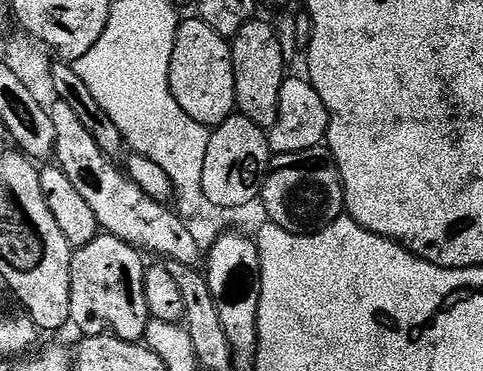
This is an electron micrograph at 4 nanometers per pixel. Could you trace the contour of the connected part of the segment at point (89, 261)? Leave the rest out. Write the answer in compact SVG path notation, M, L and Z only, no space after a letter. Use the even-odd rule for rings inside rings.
M102 232L95 239L91 239L91 243L73 250L69 319L74 326L77 324L78 334L94 337L106 332L124 341L135 342L140 342L144 338L151 320L147 307L147 295L145 294L147 261L141 258L142 250L140 248L137 250L135 246L136 244Z

